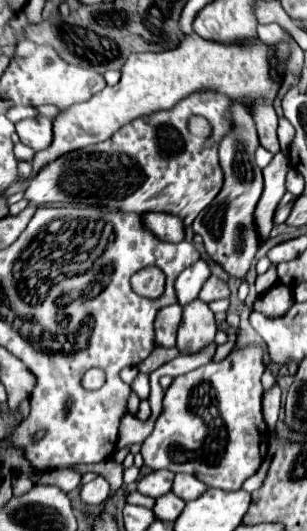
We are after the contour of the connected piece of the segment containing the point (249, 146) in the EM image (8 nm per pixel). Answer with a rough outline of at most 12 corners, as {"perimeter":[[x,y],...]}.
{"perimeter":[[234,103],[218,151],[222,191],[192,225],[230,277],[244,279],[260,247],[254,211],[264,183],[258,135]]}

